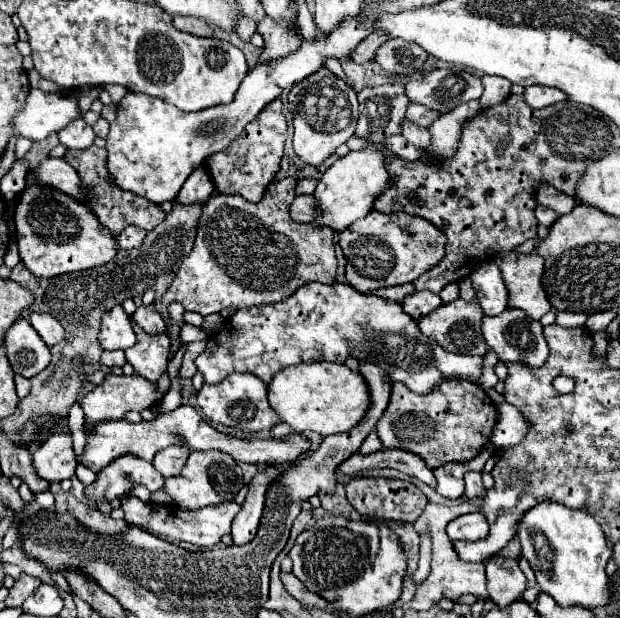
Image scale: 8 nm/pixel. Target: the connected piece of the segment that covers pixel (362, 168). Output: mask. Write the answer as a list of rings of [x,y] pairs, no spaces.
[[[370,144],[364,150],[348,152],[324,172],[314,192],[314,198],[322,210],[322,214],[314,220],[318,226],[330,226],[336,232],[342,232],[346,226],[362,218],[362,214],[368,214],[372,210],[376,198],[390,188],[390,174],[384,164],[384,150],[386,148],[380,144]]]

